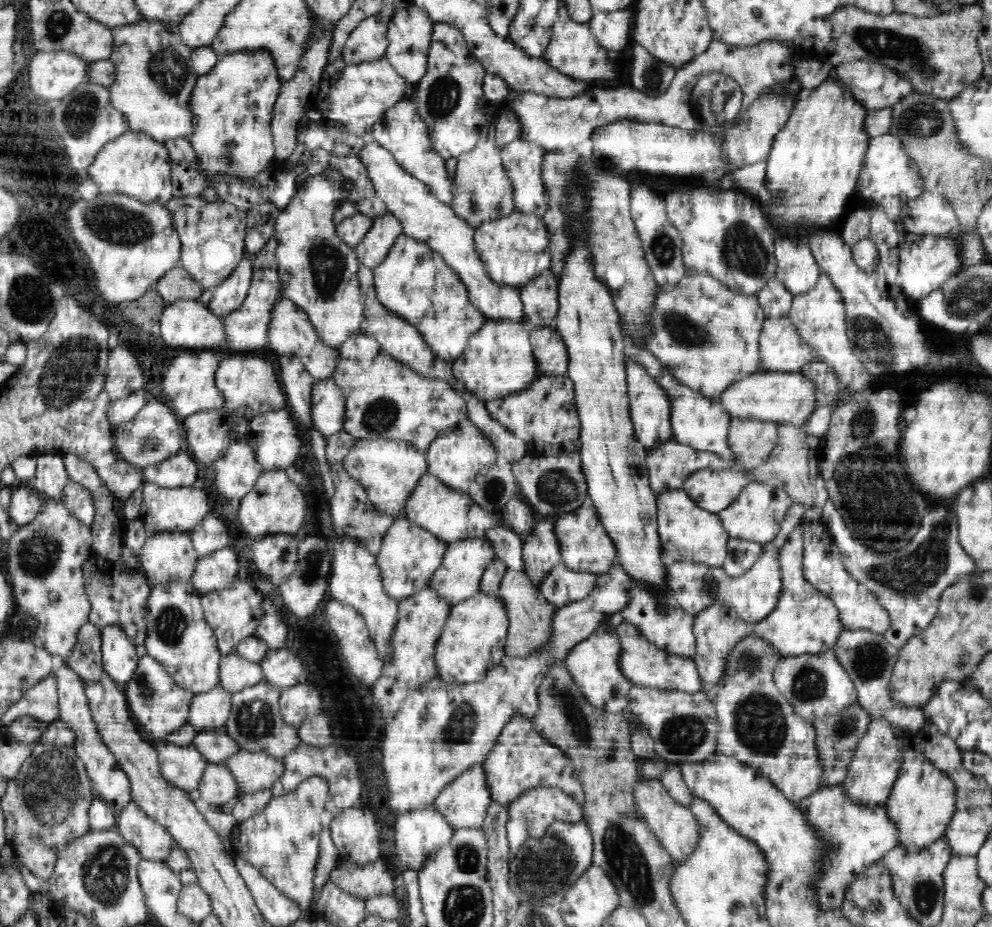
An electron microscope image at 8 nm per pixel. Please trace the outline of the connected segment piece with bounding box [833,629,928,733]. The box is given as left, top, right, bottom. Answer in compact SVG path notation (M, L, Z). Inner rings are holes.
M845 629L835 642L833 651L838 662L853 681L857 691L857 702L860 703L860 707L864 709L866 715L885 718L895 727L915 733L925 725L928 720L924 718L919 707L905 706L905 704L895 702L892 699L890 680L892 680L893 668L899 657L899 650L890 644L884 635L872 631Z

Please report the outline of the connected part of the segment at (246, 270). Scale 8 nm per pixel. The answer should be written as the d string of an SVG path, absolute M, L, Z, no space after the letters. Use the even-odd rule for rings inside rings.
M244 257L222 284L205 289L200 300L218 316L225 318L240 308L247 297L253 277L253 264Z

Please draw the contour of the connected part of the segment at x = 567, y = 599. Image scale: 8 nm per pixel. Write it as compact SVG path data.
M560 564L538 584L539 591L550 604L563 607L586 599L597 584L597 576L570 570Z

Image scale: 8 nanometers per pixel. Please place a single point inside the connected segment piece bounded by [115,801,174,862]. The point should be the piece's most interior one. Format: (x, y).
(153, 841)

